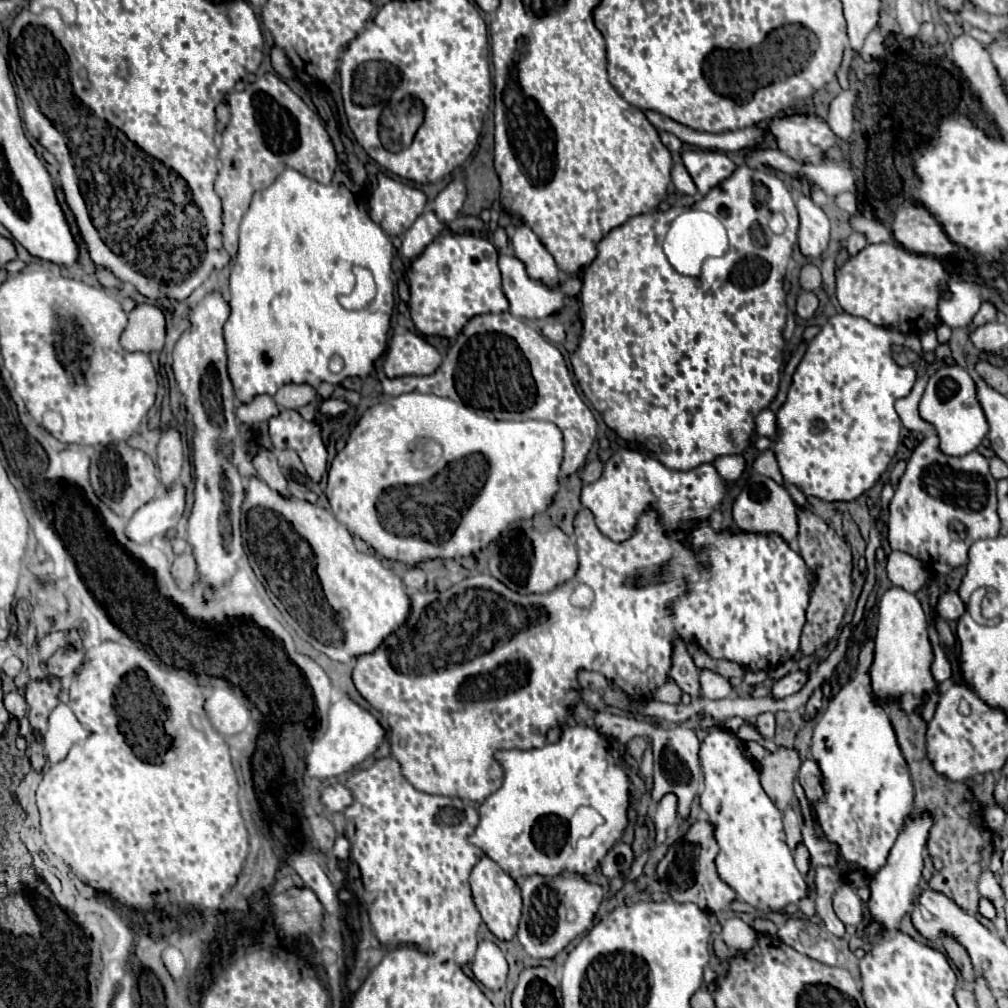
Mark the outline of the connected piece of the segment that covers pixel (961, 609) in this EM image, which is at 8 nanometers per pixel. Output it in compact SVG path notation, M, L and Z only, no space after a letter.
M947 591L939 597L939 605L937 605L937 613L943 617L943 619L949 619L949 621L955 621L959 619L963 613L965 613L965 605L963 601L959 599L959 595L955 591Z

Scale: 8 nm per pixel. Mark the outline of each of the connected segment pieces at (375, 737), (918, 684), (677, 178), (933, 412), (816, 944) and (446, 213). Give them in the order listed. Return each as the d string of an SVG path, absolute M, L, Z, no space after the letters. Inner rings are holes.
M341 695L341 699L337 699L329 709L329 727L325 735L313 743L313 749L305 759L305 775L311 779L327 779L341 775L361 763L365 757L369 757L381 745L383 737L385 729L379 725L379 721L369 711L353 703L347 695Z
M891 587L879 601L879 623L875 635L875 651L871 663L871 689L875 697L899 701L905 713L913 713L923 705L923 697L937 691L931 675L933 647L927 633L927 617L917 597L901 587Z
M675 165L673 171L671 171L671 179L675 183L675 187L681 191L681 193L687 193L687 195L697 195L697 187L691 179L691 175L687 173L685 165Z
M943 365L939 367L927 381L925 395L919 405L919 413L925 421L935 425L935 431L941 441L941 451L951 457L961 457L973 449L977 449L987 435L987 419L977 401L977 389L971 375L959 365ZM971 403L973 407L965 407Z
M791 917L791 919L787 919L787 923L783 927L779 927L777 935L795 951L799 951L819 963L837 965L837 949L835 949L833 937L825 929L811 925L803 919Z
M461 177L453 179L435 199L435 213L441 221L445 219L455 219L463 207L465 201L465 181Z

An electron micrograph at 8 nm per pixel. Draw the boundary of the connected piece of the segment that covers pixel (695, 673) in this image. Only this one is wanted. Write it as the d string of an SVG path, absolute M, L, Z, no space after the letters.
M683 639L673 641L673 655L671 655L671 679L681 687L681 691L687 691L691 697L699 695L699 669L695 667L689 645Z

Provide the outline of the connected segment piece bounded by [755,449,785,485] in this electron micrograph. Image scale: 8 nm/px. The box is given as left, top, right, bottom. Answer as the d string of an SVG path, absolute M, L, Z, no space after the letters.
M767 449L765 453L761 453L755 461L755 471L765 475L765 477L771 477L773 481L777 481L779 485L785 485L783 481L783 475L779 473L779 465L775 461L775 451L773 449Z

